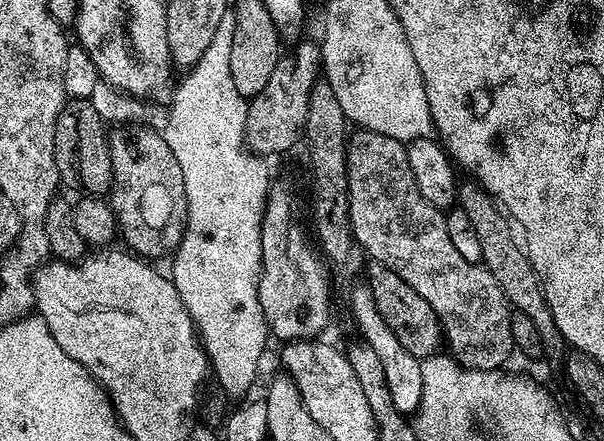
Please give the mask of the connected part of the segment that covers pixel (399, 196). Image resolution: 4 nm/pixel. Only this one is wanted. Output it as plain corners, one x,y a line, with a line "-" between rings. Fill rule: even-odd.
356,129
346,143
347,165
347,207
351,221
351,237
358,249
368,254
371,262
380,262
387,270
397,272
421,300
433,308
443,329
445,346
450,357
469,370
499,370
502,362
513,354
511,341
512,308
505,300
497,280
478,262
464,260
449,241
447,220
441,211
429,204
413,180
413,168
409,168
409,156
404,143
375,131

